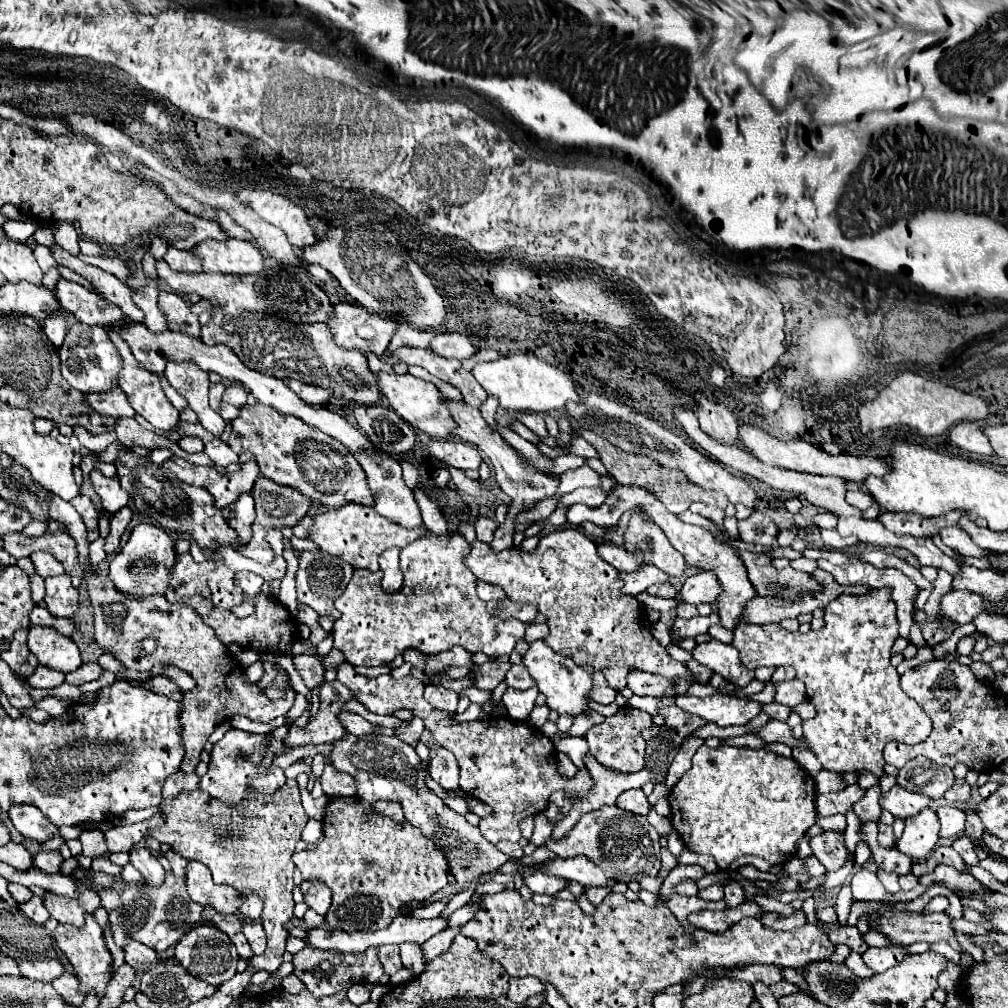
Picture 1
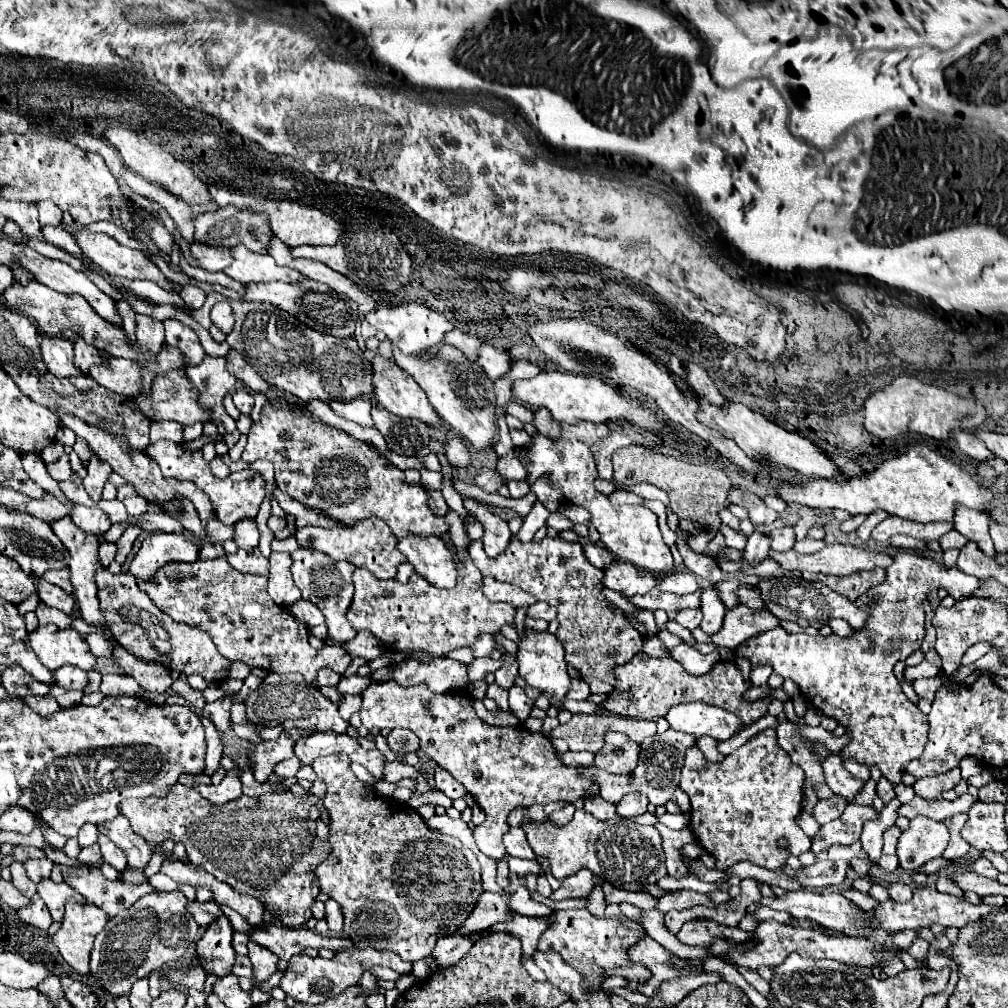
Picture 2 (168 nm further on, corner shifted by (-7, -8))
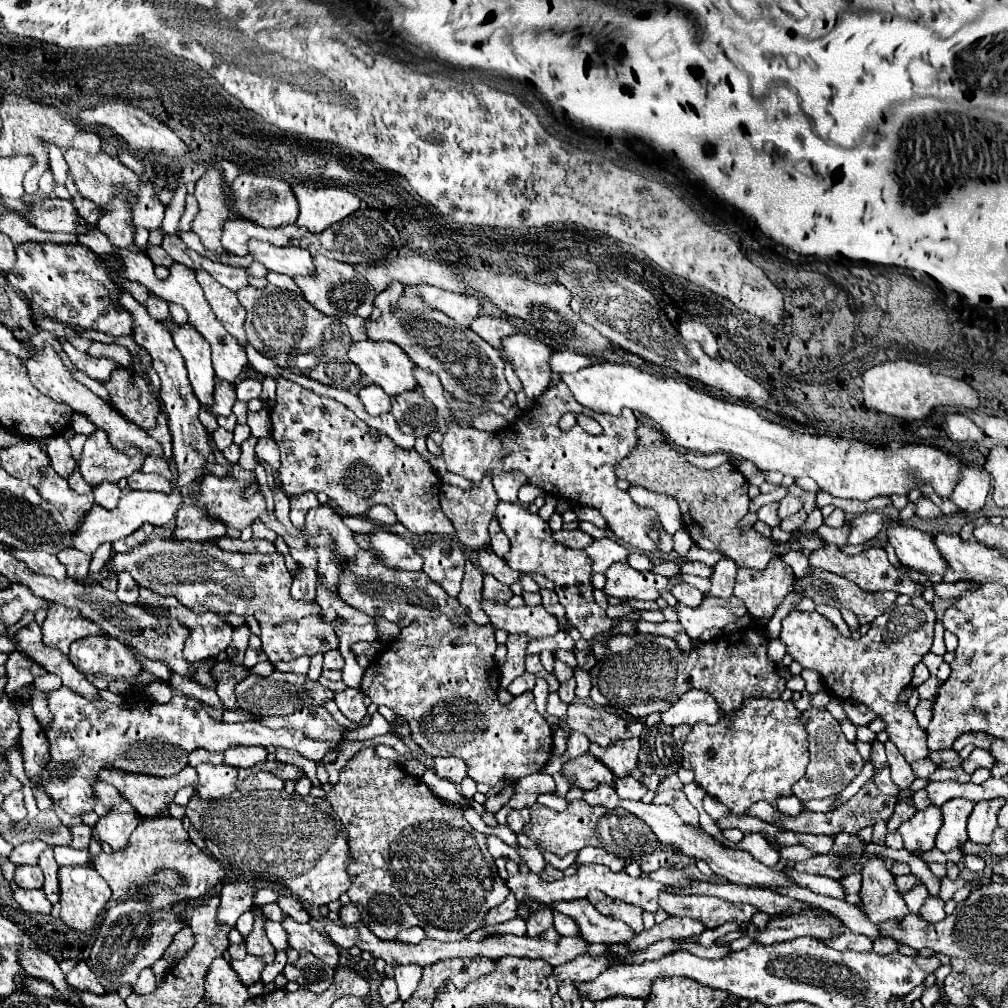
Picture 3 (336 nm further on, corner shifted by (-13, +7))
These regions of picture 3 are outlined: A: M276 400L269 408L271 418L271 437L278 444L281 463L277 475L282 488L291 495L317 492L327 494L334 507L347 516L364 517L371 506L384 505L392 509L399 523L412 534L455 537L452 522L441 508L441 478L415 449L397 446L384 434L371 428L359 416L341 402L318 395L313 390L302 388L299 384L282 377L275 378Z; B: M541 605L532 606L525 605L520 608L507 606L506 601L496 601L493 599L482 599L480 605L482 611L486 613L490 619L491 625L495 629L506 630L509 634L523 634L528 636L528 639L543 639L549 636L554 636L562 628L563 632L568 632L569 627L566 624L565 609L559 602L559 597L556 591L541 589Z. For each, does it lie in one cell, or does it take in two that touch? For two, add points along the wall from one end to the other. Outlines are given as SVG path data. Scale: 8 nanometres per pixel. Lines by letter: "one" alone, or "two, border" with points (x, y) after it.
A: one
B: two, border (541, 604), (557, 620), (561, 627)

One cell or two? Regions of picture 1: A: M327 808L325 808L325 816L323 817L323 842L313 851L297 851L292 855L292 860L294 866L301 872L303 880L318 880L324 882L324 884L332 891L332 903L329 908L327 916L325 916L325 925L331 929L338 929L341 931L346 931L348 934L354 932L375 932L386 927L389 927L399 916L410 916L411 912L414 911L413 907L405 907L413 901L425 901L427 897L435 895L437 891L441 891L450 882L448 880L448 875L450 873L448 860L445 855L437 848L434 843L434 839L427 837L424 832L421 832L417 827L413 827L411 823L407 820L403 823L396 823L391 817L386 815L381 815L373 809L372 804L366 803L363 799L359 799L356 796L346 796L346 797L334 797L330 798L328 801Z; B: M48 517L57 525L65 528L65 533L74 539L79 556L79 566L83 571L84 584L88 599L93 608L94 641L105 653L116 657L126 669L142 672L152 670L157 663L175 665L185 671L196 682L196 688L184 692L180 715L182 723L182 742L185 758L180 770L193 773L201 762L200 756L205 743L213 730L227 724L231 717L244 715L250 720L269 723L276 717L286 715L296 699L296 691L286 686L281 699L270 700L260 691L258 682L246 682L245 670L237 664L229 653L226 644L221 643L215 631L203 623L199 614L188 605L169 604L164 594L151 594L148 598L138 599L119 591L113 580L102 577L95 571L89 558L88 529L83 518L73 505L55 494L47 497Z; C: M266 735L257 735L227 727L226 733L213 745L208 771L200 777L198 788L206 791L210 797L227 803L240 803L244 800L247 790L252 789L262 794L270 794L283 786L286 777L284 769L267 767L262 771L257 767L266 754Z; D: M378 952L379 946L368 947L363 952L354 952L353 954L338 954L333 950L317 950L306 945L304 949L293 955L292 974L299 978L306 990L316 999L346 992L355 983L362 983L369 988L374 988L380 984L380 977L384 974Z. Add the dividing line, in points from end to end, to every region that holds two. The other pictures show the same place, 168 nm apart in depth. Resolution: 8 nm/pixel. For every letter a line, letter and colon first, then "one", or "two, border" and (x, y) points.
A: one
B: one
C: one
D: one

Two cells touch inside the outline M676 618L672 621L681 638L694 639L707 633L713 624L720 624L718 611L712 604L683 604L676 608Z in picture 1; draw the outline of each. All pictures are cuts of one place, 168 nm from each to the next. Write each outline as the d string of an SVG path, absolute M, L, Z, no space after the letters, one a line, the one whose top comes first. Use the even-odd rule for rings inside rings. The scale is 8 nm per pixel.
M683 604L676 608L676 617L692 619L696 616L707 616L712 613L714 606L712 604L700 604L700 605L690 605Z
M713 608L710 615L696 616L692 617L692 619L676 617L672 623L681 638L694 639L697 635L707 633L707 630L711 625L720 624L720 617L718 611Z

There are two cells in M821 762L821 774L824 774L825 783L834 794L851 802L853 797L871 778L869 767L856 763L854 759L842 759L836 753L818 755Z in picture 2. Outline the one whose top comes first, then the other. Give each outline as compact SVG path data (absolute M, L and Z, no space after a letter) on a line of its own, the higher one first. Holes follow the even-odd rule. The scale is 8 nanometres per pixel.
M836 753L820 754L818 761L821 762L821 774L824 774L828 787L834 794L851 802L865 783L844 768L843 759Z
M844 759L844 768L850 772L853 776L857 777L864 783L867 783L867 781L871 778L870 776L870 770L869 767L866 767L866 765L860 765L859 763L856 763L854 759Z

